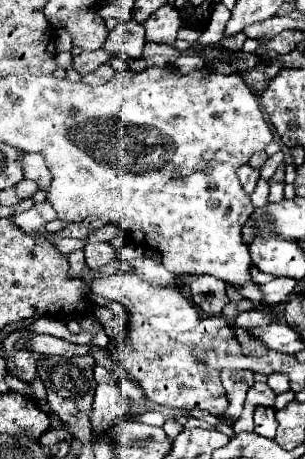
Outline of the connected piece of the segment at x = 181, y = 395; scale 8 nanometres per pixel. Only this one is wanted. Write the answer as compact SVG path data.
M85 268L81 278L89 282L95 296L121 302L129 310L129 334L115 348L119 364L127 370L145 396L167 408L201 408L209 414L223 414L227 410L227 390L221 384L221 370L209 370L199 362L191 346L177 342L181 330L195 328L203 320L193 300L179 288L151 286L133 274L111 272L103 276L97 268Z

